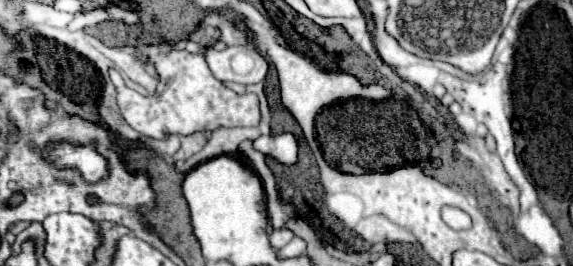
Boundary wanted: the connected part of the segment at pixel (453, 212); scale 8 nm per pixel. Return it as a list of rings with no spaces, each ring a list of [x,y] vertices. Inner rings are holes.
[[[444,208],[442,210],[442,216],[444,220],[456,228],[456,230],[462,230],[462,228],[470,228],[470,216],[458,208]]]

